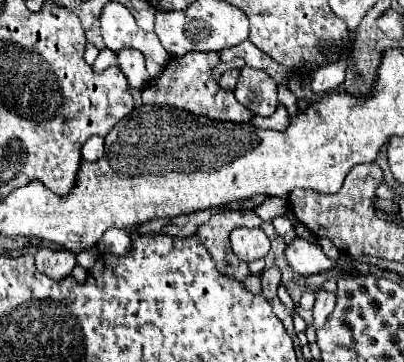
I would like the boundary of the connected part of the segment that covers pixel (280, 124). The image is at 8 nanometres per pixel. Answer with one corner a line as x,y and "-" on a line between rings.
279,104
273,115
269,117
254,116
250,123
257,128
284,131
290,123
290,116
287,109

